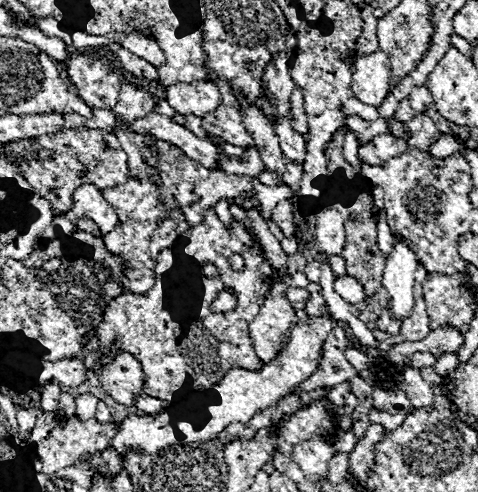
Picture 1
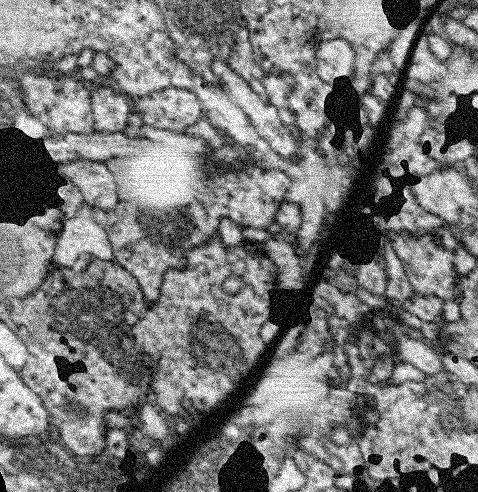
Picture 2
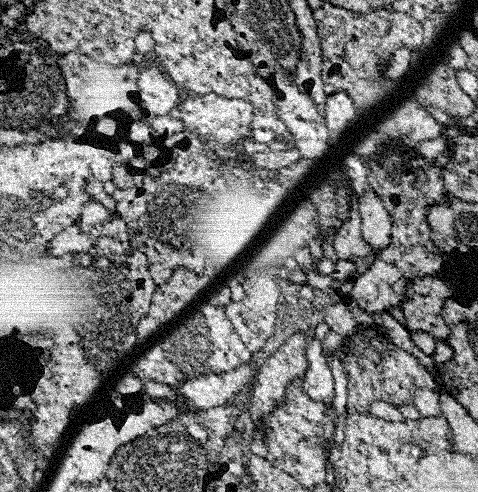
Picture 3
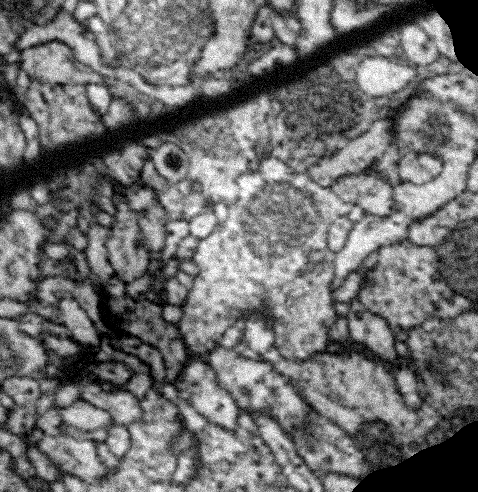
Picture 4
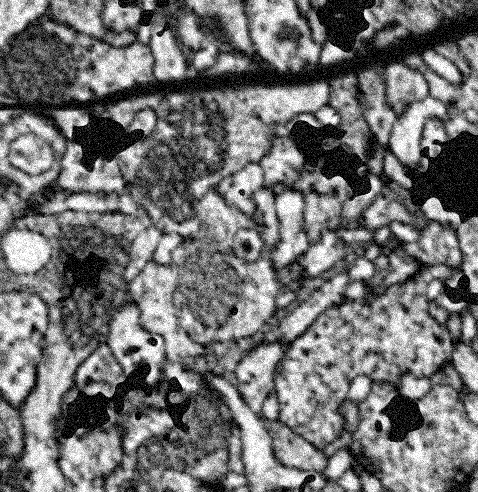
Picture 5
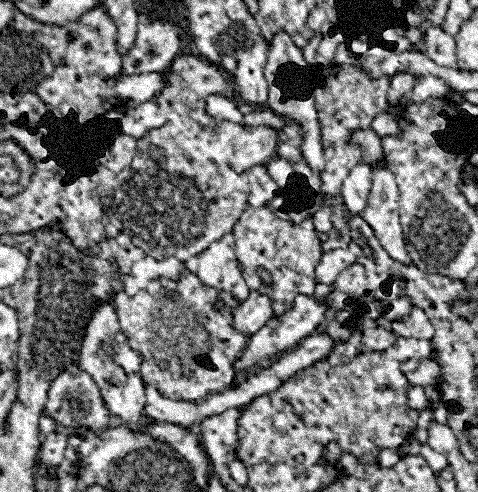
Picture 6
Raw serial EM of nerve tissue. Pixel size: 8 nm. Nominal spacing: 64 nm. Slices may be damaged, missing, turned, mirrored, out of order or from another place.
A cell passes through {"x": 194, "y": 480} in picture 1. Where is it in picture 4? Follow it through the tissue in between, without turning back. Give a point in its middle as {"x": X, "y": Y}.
{"x": 156, "y": 24}

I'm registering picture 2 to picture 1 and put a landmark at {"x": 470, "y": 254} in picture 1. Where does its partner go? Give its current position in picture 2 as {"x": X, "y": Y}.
{"x": 434, "y": 201}

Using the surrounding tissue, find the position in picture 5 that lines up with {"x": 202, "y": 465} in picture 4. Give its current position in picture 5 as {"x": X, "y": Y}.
{"x": 379, "y": 27}

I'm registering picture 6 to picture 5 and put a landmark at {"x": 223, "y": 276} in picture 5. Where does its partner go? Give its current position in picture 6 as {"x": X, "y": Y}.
{"x": 195, "y": 336}

